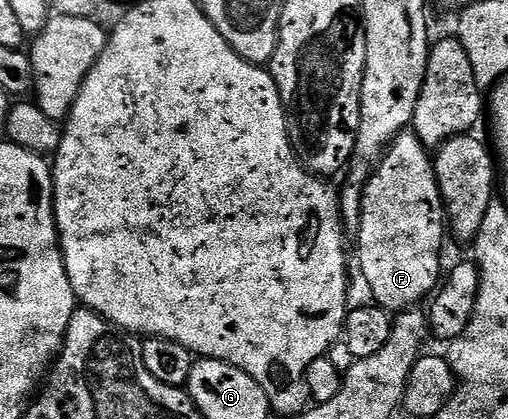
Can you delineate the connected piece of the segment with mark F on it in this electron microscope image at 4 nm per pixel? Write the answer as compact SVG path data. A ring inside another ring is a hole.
M415 134L397 135L384 152L383 159L368 176L363 189L358 238L360 238L360 271L364 274L364 283L368 286L369 293L376 298L373 299L375 306L383 307L389 313L415 308L424 298L427 300L437 290L442 279L440 250L444 247L444 235L446 239L446 216L444 198L440 196L440 186L436 184L433 156L420 146Z

